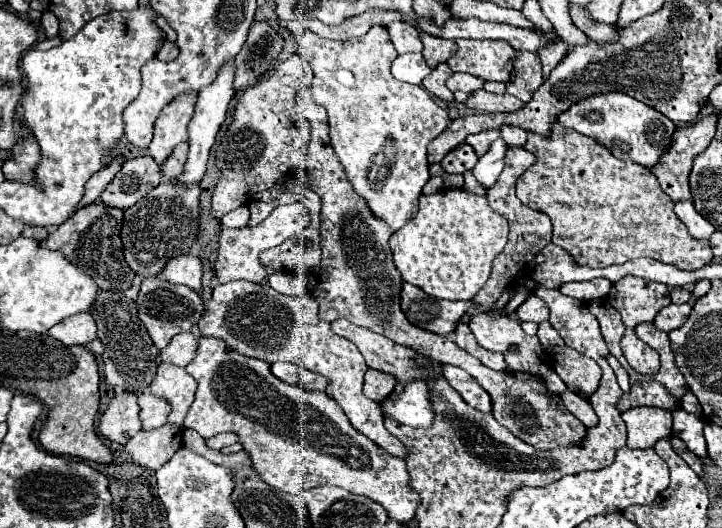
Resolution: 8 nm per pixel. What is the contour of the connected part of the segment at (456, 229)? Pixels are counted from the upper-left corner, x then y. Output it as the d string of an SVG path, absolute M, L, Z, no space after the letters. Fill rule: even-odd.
M440 189L434 195L420 195L420 207L416 217L390 237L390 249L394 253L396 269L400 271L404 281L420 287L434 299L466 301L474 297L474 293L478 293L484 281L490 277L492 261L504 249L506 237L508 223L502 215L494 213L486 205L486 197L466 193L462 189Z

